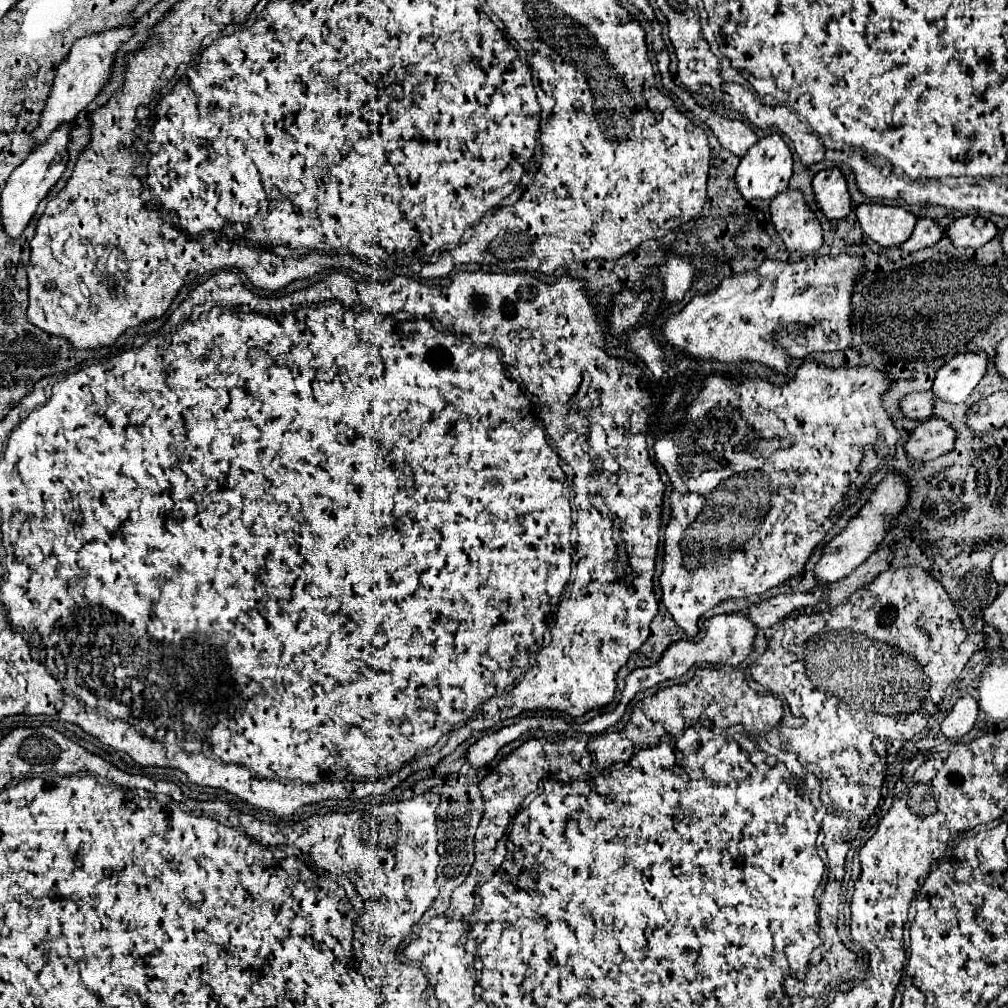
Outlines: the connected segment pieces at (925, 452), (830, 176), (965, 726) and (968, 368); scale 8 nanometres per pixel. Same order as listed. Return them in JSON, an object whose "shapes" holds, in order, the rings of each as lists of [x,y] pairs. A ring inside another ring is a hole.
{"shapes":[[[[930,417],[918,425],[906,443],[906,453],[914,461],[930,461],[954,449],[956,431],[940,417]]],[[[840,167],[818,171],[812,185],[816,201],[828,219],[844,219],[852,211],[852,199]]],[[[974,697],[958,699],[954,709],[950,711],[950,715],[942,721],[942,733],[948,739],[958,741],[960,737],[964,737],[972,729],[976,715],[978,715],[978,705],[976,705]]],[[[968,351],[968,353],[958,353],[952,361],[944,363],[938,373],[936,373],[936,379],[934,379],[934,393],[948,401],[948,403],[964,403],[970,393],[974,391],[974,387],[980,383],[980,379],[986,375],[986,367],[988,367],[988,355],[984,351]]]]}

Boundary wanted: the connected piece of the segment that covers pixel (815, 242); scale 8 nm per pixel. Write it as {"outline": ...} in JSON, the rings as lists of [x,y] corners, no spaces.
{"outline":[[[786,189],[770,203],[774,227],[788,251],[814,253],[822,245],[822,227],[814,211],[806,205],[802,191]]]}

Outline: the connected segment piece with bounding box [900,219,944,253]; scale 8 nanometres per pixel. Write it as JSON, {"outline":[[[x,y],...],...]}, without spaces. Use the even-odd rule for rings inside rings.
{"outline":[[[920,219],[916,223],[916,229],[914,229],[912,237],[908,239],[908,243],[900,245],[900,249],[912,253],[912,251],[936,245],[942,237],[944,237],[944,229],[934,219]]]}

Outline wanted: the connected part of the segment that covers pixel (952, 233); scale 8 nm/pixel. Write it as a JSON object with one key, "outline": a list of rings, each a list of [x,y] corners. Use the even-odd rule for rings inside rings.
{"outline":[[[962,217],[956,219],[946,233],[956,247],[980,247],[996,237],[998,227],[994,221],[984,217]]]}

